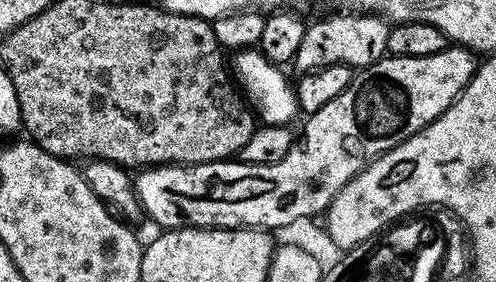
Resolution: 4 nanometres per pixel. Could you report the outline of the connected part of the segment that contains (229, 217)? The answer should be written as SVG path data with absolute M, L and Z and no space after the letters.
M450 44L435 56L395 58L386 56L365 69L358 69L351 84L335 96L319 112L304 119L305 131L299 134L291 152L275 164L255 164L252 160L226 160L198 162L196 164L166 164L142 169L132 179L133 190L141 209L153 222L165 230L179 230L183 226L239 230L256 228L276 232L299 217L316 219L328 211L338 192L365 166L382 154L406 142L441 115L456 98L461 97L465 86L472 80L479 65L474 51Z

